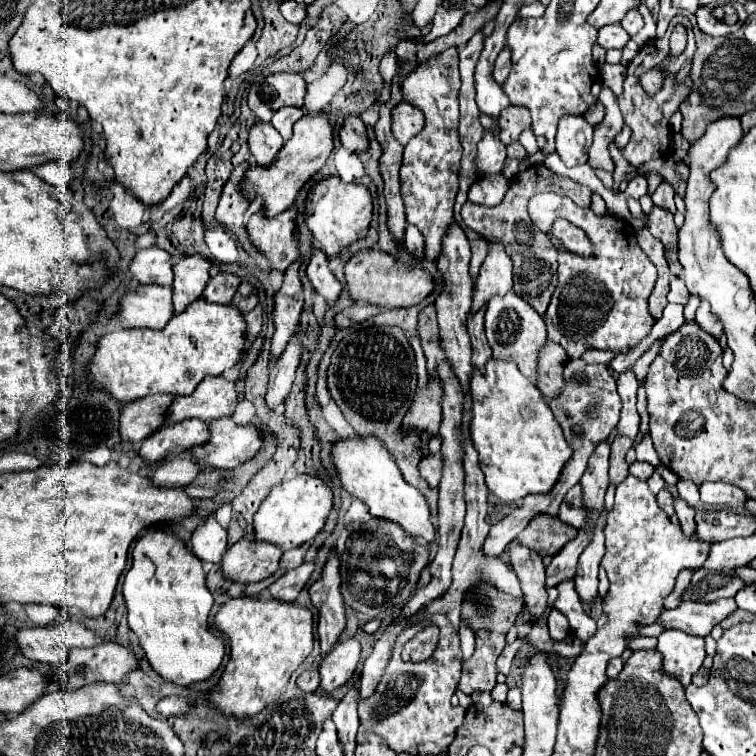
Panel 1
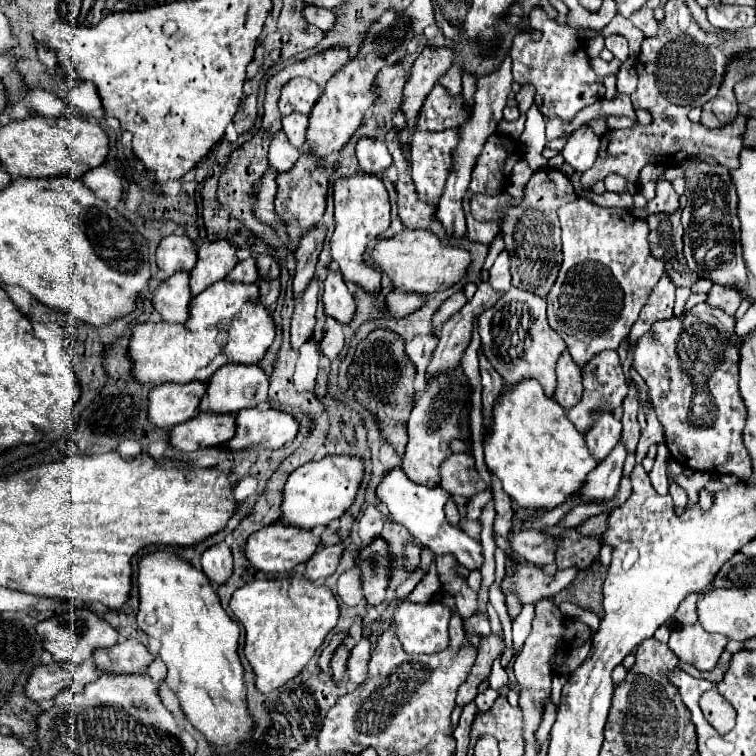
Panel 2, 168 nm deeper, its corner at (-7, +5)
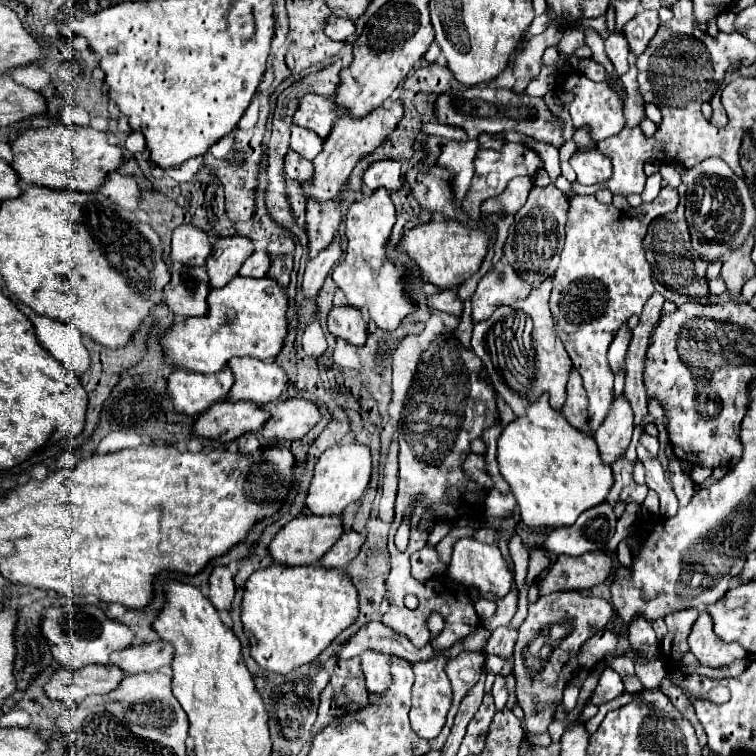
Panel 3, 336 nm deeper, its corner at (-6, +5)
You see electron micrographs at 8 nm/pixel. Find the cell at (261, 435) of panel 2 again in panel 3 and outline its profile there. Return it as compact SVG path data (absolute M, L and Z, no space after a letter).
M306 398L270 402L262 408L270 412L270 418L260 428L260 436L266 440L300 440L320 420L316 404Z

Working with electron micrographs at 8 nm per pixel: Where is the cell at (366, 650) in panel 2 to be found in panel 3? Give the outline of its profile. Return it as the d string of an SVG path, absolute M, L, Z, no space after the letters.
M366 650L362 654L362 674L366 680L366 688L370 694L382 694L386 686L390 684L390 662L386 654L380 654L376 650Z

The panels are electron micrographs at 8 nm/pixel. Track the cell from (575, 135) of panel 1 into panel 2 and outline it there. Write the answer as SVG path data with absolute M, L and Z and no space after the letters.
M581 126L573 134L567 136L567 144L563 148L563 158L569 166L575 168L575 172L589 170L599 154L599 138L591 132L591 128Z

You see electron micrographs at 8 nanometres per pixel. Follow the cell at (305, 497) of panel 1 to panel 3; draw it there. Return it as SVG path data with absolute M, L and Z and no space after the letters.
M342 442L328 448L314 466L310 488L304 498L304 512L316 516L338 516L348 504L354 504L362 498L368 480L370 480L372 460L370 448L356 442Z

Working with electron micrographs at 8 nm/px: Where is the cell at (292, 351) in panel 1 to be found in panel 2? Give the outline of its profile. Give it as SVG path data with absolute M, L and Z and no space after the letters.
M313 278L295 304L295 312L291 318L291 346L293 348L299 348L303 342L307 342L313 336L317 302L319 302L319 280Z

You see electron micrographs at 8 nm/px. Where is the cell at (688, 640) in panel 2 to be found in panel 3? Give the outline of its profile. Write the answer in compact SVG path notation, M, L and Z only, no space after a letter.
M702 612L696 624L692 626L688 636L688 646L690 646L690 652L698 658L698 662L708 668L726 666L734 662L736 658L744 658L748 654L736 642L726 644L718 638L712 630L712 622L706 612Z

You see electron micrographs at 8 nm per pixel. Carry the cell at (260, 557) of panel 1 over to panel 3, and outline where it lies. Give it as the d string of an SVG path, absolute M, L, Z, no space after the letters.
M298 514L294 520L290 520L284 528L280 528L270 546L268 554L276 564L316 564L330 548L332 544L340 538L342 534L342 520L340 516L310 516L310 514Z

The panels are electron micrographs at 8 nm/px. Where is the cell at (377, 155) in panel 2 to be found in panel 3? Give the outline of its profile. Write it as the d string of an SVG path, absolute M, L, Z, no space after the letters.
M378 160L378 162L372 162L366 170L364 170L364 184L370 188L370 190L378 190L378 188L386 188L390 192L398 190L402 186L400 178L402 178L402 172L400 172L400 162L398 160Z

